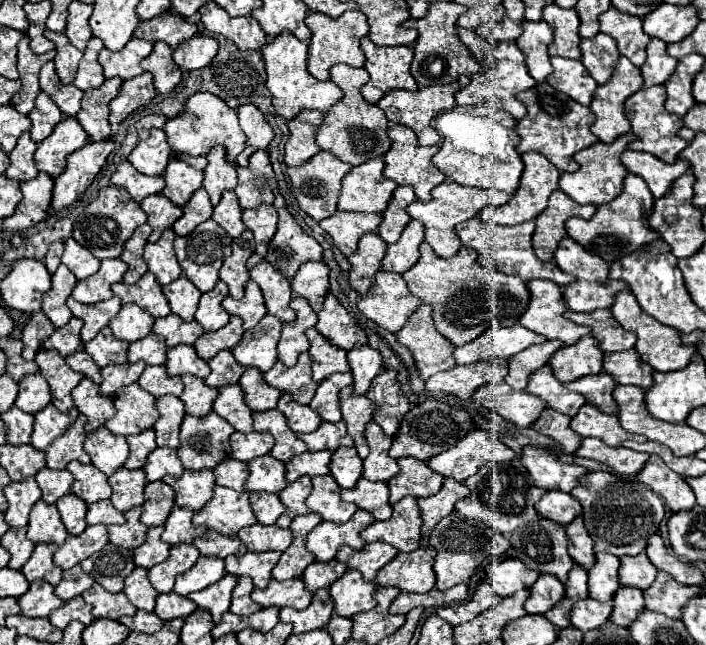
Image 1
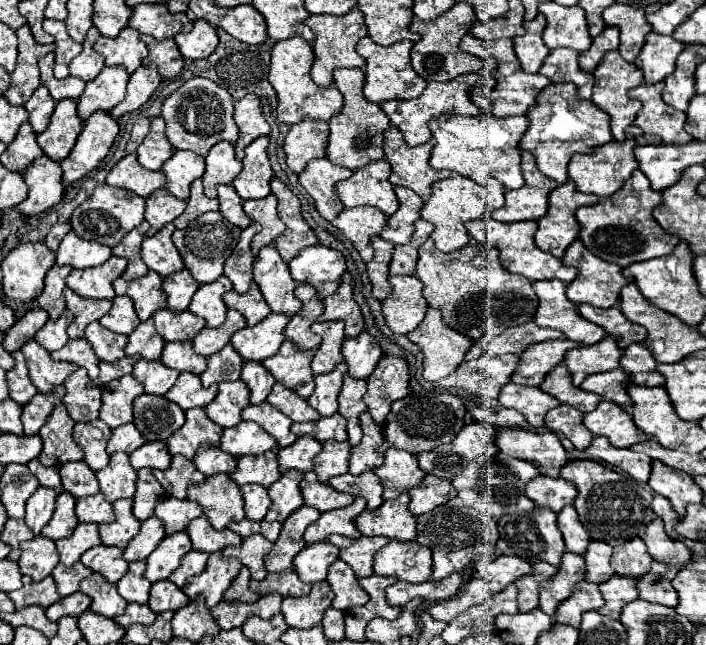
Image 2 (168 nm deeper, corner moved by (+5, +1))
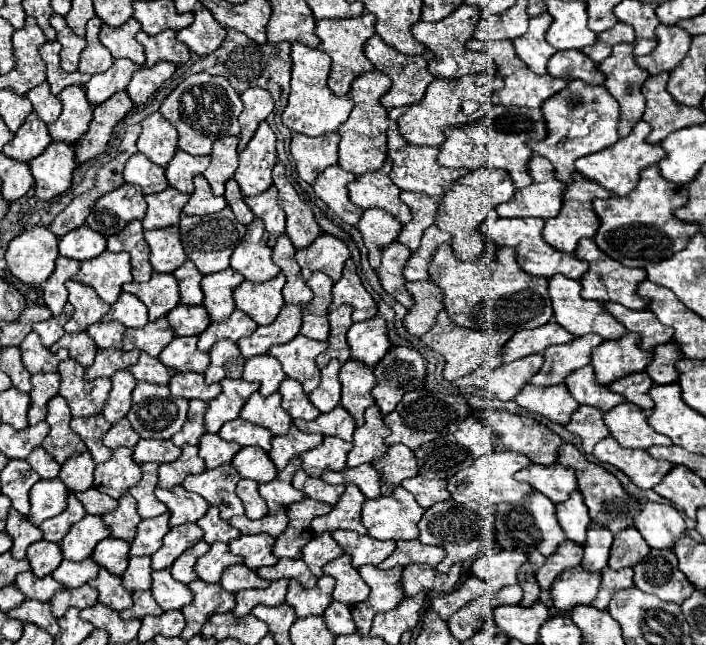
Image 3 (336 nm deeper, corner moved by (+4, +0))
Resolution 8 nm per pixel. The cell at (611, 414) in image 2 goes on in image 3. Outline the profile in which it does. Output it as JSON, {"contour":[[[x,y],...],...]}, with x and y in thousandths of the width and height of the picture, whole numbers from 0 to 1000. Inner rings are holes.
{"contour":[[[880,625],[863,634],[854,643],[854,653],[865,671],[865,678],[888,696],[919,696],[925,690],[950,690],[950,681],[928,671],[919,656],[914,637],[908,637],[897,625]]]}

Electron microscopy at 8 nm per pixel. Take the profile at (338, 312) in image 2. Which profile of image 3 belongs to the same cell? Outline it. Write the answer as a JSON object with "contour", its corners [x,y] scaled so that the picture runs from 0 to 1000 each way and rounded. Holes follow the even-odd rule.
{"contour":[[[494,402],[486,417],[486,429],[472,442],[472,470],[469,482],[475,482],[483,473],[497,473],[500,476],[500,498],[511,501],[520,498],[523,491],[531,491],[534,473],[528,460],[517,451],[511,442],[511,433],[503,420],[503,408]]]}

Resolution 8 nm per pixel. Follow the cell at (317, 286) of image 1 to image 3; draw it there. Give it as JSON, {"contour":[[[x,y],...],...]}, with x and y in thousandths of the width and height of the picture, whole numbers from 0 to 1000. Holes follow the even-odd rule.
{"contour":[[[455,361],[435,386],[421,389],[418,402],[429,423],[438,426],[438,423],[455,420],[472,436],[480,436],[486,411],[494,402],[494,386],[477,367]]]}

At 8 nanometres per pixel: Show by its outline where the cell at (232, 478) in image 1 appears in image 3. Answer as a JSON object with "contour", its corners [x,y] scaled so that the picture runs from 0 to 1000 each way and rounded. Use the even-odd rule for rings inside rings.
{"contour":[[[290,671],[282,681],[282,709],[290,715],[293,727],[305,727],[305,724],[324,718],[339,696],[341,693],[336,687],[324,687],[319,681],[313,681],[310,674]]]}

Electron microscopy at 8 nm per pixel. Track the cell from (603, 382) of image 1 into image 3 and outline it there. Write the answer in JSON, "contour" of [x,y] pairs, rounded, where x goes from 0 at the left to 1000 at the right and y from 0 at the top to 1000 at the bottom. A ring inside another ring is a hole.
{"contour":[[[894,578],[880,584],[880,591],[868,591],[868,597],[863,597],[863,603],[868,609],[877,609],[885,616],[885,622],[902,628],[911,637],[922,637],[925,634],[925,622],[919,616],[919,600],[925,597],[925,591],[919,588],[916,578]]]}

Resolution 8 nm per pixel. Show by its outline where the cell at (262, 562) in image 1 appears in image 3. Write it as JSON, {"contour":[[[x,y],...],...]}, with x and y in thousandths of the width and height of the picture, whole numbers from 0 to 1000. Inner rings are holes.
{"contour":[[[378,826],[341,829],[339,836],[324,842],[324,851],[327,851],[327,857],[341,860],[353,882],[364,885],[370,879],[384,879],[384,876],[390,876],[395,870],[384,857],[387,842],[390,842],[390,836],[384,829],[378,829]]]}

